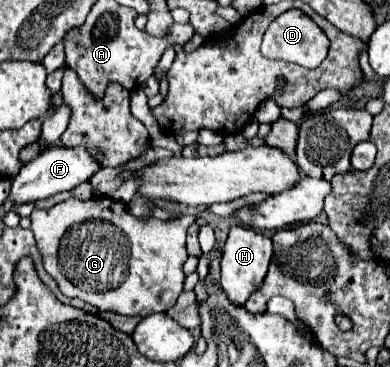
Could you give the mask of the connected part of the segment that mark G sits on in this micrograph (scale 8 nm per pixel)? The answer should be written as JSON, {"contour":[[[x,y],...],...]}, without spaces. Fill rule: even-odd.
{"contour":[[[94,195],[92,199],[66,199],[50,209],[36,209],[30,215],[36,245],[44,259],[46,273],[58,283],[60,291],[68,297],[78,297],[100,311],[112,311],[118,315],[152,315],[168,311],[184,287],[182,265],[188,259],[186,231],[194,221],[184,215],[174,221],[160,221],[154,217],[138,219],[128,213],[126,205],[106,195]]]}

